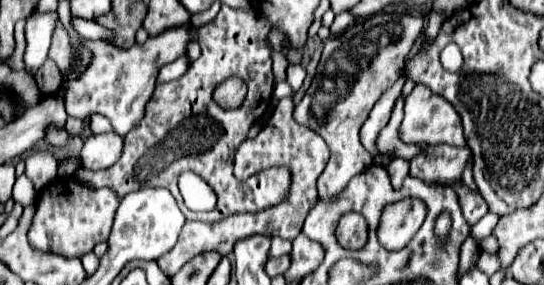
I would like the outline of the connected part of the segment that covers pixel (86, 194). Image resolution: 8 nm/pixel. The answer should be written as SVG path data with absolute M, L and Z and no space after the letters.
M49 185L39 193L37 213L29 229L29 241L41 251L59 253L63 257L81 257L93 251L97 243L109 239L117 207L119 201L115 201L115 193L109 189L57 189Z

